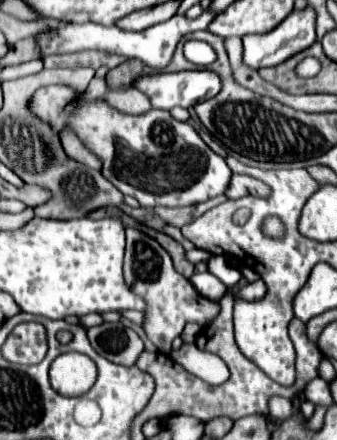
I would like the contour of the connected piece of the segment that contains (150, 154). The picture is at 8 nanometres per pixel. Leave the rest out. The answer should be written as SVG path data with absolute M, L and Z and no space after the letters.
M48 86L40 88L34 98L32 98L32 112L38 114L42 120L48 120L56 132L62 130L64 124L70 124L72 130L84 140L92 152L96 152L102 160L102 174L104 176L120 176L120 190L122 192L132 192L132 186L138 186L138 192L132 192L132 196L142 198L140 206L192 206L198 202L204 202L208 198L214 198L222 192L226 192L228 182L230 182L230 168L220 158L214 154L198 136L198 132L186 124L178 122L170 116L166 110L148 110L142 116L128 116L122 114L108 104L84 104L80 106L80 96L76 91L70 90L68 86Z

